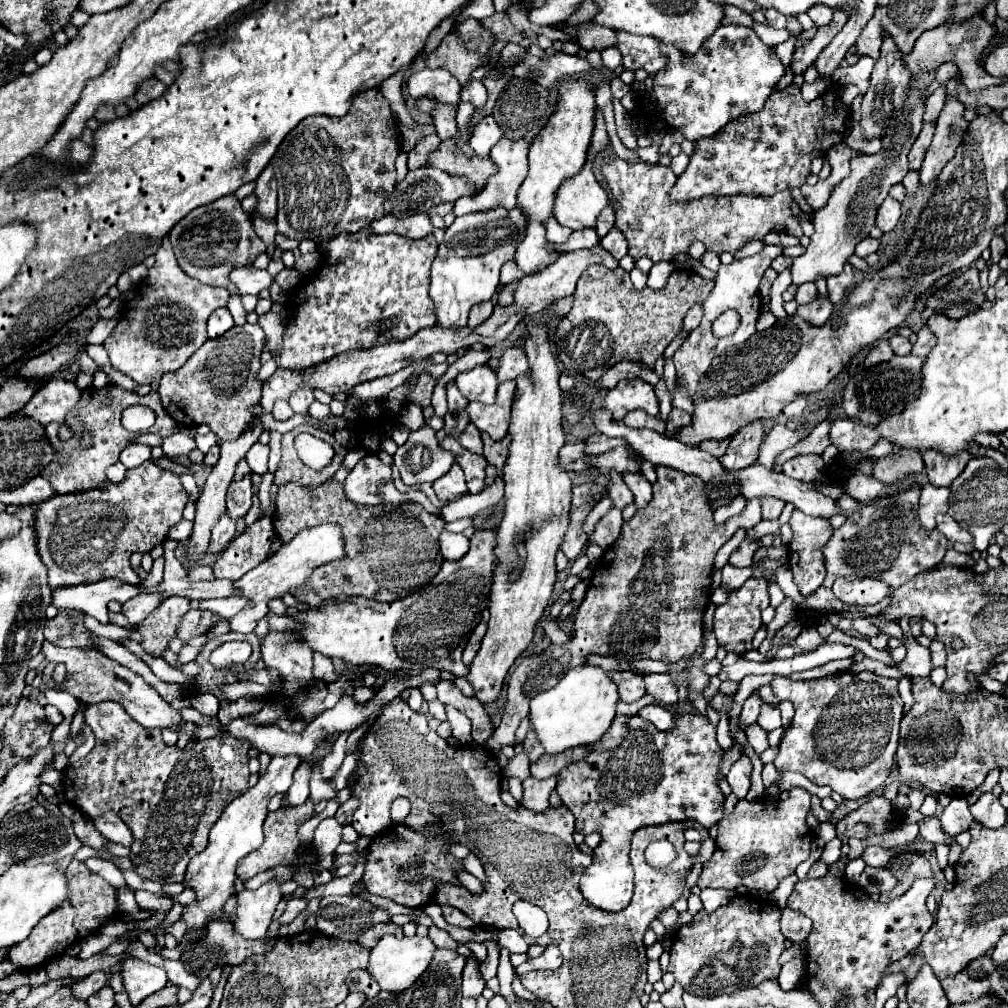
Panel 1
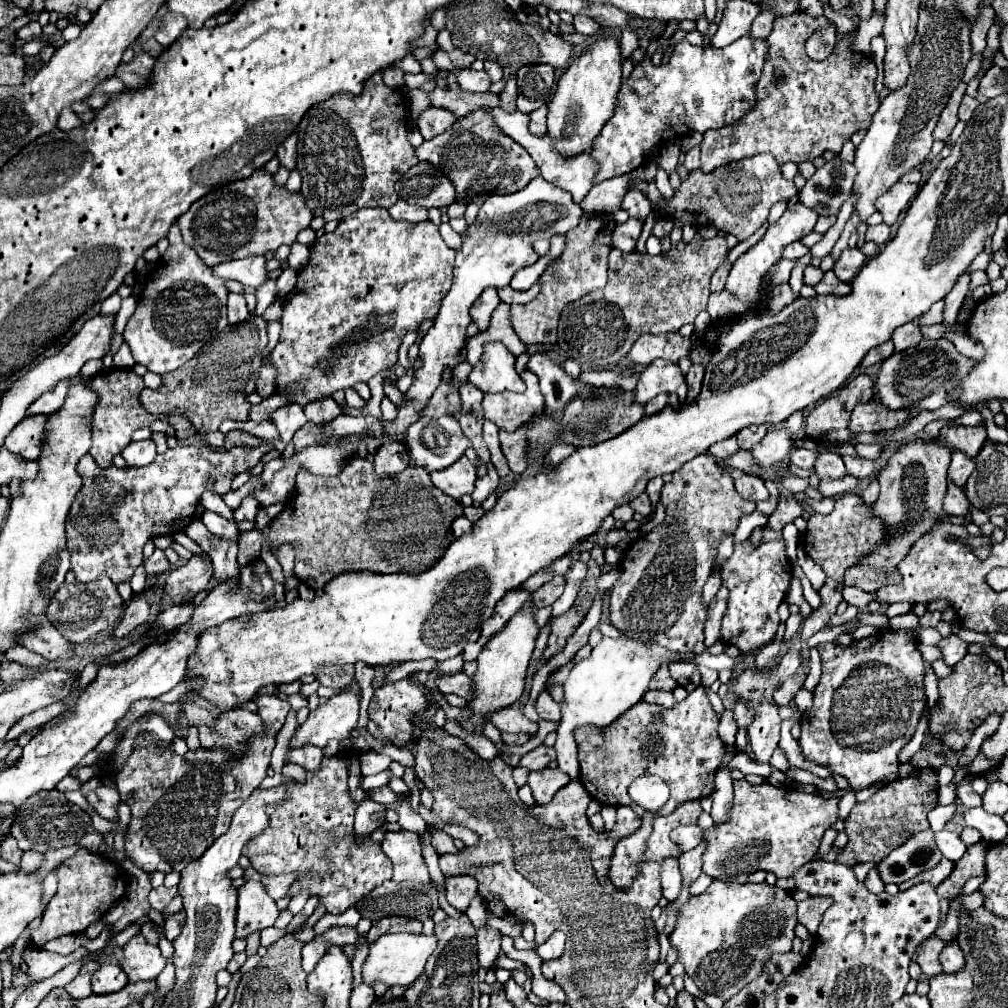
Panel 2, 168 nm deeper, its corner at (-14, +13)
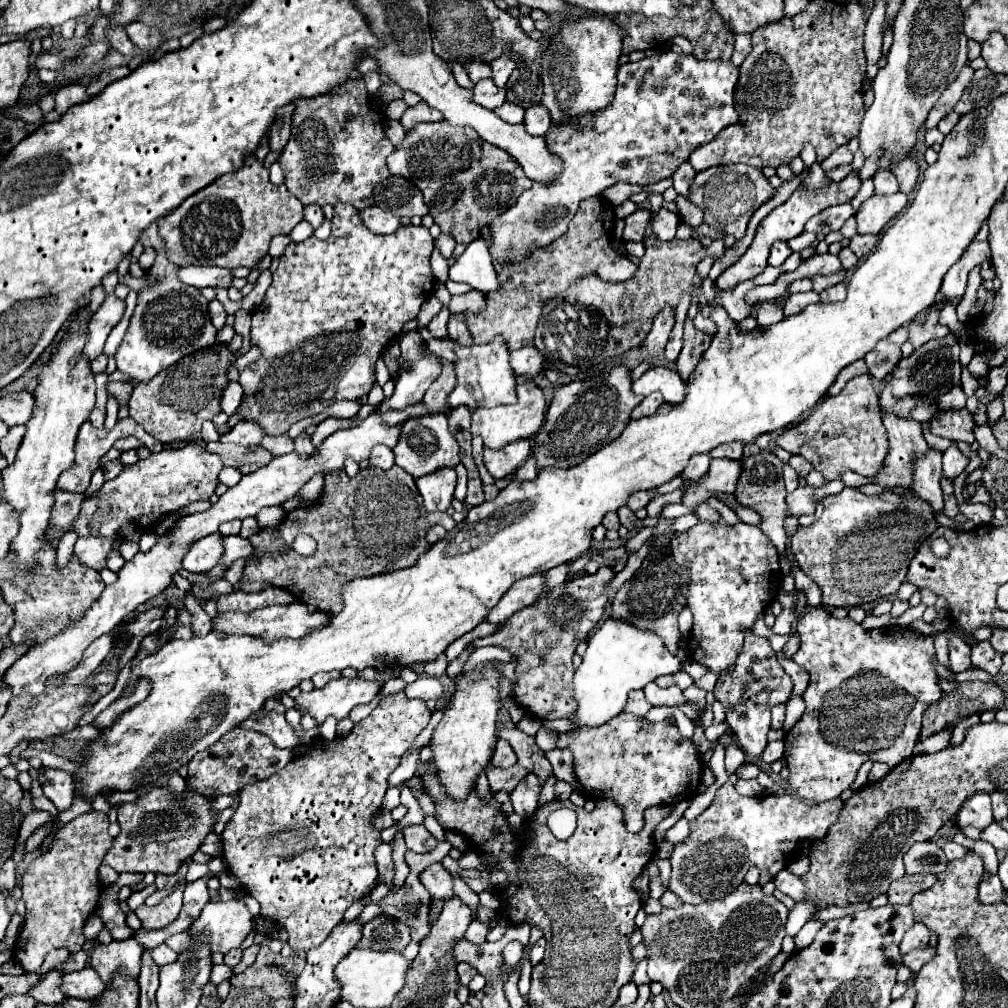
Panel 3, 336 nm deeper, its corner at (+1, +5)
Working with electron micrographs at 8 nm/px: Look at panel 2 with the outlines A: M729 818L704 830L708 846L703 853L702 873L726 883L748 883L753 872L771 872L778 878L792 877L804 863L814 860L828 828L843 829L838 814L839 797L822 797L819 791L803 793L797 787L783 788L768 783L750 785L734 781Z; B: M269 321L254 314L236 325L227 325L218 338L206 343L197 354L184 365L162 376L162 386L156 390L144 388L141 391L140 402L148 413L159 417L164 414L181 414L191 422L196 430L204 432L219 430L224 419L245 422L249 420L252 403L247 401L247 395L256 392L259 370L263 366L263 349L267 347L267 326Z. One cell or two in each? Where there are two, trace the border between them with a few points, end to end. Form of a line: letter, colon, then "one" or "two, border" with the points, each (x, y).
A: one
B: one

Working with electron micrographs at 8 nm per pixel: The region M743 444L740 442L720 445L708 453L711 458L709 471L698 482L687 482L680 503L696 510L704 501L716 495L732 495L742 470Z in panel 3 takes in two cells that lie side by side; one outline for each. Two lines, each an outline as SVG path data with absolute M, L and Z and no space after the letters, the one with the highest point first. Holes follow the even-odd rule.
M740 442L726 443L720 445L708 453L711 459L731 459L741 461L743 458L742 449L743 444Z
M711 459L709 471L698 482L687 482L683 486L684 495L680 503L696 510L704 501L716 495L732 495L739 482L741 461L731 459Z

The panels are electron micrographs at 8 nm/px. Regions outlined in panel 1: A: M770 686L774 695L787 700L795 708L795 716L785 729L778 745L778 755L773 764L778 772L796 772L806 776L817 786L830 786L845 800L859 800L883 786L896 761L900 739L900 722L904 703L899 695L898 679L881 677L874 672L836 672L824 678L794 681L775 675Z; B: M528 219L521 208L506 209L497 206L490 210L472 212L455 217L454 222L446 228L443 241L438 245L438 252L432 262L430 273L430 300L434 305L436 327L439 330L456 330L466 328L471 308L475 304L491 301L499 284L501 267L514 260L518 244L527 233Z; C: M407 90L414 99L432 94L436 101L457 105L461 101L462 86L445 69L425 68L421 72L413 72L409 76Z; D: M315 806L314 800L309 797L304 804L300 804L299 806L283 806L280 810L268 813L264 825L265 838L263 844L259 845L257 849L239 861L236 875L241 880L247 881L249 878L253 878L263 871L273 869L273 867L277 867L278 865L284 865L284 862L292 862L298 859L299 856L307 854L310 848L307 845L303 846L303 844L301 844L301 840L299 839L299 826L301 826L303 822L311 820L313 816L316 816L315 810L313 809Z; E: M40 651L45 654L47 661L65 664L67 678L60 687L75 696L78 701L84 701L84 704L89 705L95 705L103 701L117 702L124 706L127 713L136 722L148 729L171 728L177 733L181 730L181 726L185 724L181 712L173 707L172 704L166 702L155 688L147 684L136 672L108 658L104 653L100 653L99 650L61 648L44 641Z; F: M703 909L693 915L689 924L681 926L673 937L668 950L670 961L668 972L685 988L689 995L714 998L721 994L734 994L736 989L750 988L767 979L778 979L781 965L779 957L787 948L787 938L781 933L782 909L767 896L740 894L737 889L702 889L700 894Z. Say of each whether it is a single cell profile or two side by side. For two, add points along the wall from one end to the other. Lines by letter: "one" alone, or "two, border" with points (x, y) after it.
A: one
B: one
C: one
D: one
E: one
F: two, border (740, 894), (710, 912), (703, 909)

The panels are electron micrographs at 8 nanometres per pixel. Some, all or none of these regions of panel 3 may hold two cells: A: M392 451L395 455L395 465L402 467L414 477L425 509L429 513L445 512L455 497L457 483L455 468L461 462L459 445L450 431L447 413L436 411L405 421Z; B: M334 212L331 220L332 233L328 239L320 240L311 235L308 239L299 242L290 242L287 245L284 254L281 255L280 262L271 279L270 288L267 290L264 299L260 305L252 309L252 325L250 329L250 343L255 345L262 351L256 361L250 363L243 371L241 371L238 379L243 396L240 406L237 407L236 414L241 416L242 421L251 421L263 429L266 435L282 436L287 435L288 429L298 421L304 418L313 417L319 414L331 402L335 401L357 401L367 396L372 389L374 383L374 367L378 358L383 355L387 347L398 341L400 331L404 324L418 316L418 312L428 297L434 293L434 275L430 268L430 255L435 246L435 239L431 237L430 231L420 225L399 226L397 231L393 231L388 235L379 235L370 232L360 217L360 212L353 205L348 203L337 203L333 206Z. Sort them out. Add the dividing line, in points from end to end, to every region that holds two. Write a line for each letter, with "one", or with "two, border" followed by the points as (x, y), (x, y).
A: two, border (454, 468), (443, 466), (428, 474), (419, 476), (415, 480)
B: one

